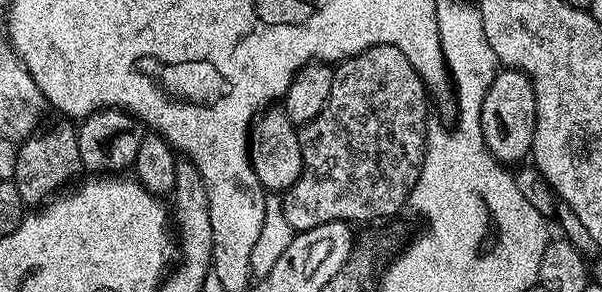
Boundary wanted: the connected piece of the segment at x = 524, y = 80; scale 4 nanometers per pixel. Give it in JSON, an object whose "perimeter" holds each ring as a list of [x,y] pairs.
{"perimeter":[[[498,69],[495,80],[487,88],[481,109],[485,147],[502,164],[521,164],[530,157],[537,127],[537,97],[533,82],[523,72]]]}

